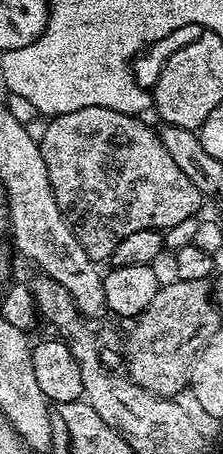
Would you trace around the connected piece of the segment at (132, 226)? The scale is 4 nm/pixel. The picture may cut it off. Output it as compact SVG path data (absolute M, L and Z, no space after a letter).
M77 108L77 112L54 115L47 123L43 138L38 141L57 208L61 208L71 231L90 258L110 259L125 236L142 230L166 232L173 228L173 224L181 224L181 220L189 220L200 213L199 190L193 188L189 176L177 168L173 156L169 156L169 148L161 144L158 133L150 130L143 121L142 117L113 112L109 108Z

